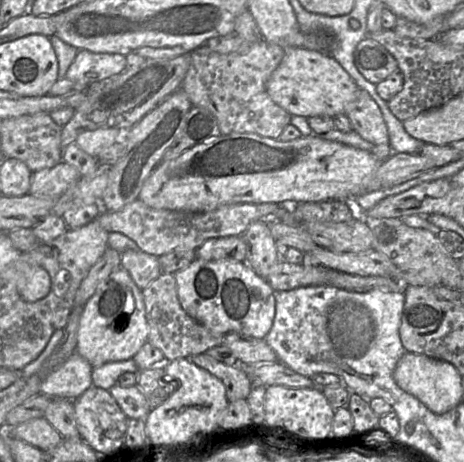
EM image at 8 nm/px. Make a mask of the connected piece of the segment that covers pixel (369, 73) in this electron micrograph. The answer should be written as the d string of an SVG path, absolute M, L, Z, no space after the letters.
M368 35L356 46L354 63L361 75L375 85L399 71L393 55Z

